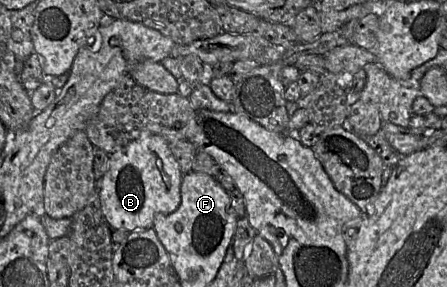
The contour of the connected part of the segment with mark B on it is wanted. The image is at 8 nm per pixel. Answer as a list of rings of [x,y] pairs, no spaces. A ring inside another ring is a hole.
[[[155,134],[142,136],[109,155],[108,169],[98,185],[101,209],[112,230],[152,228],[157,215],[178,209],[183,174],[165,138]]]

